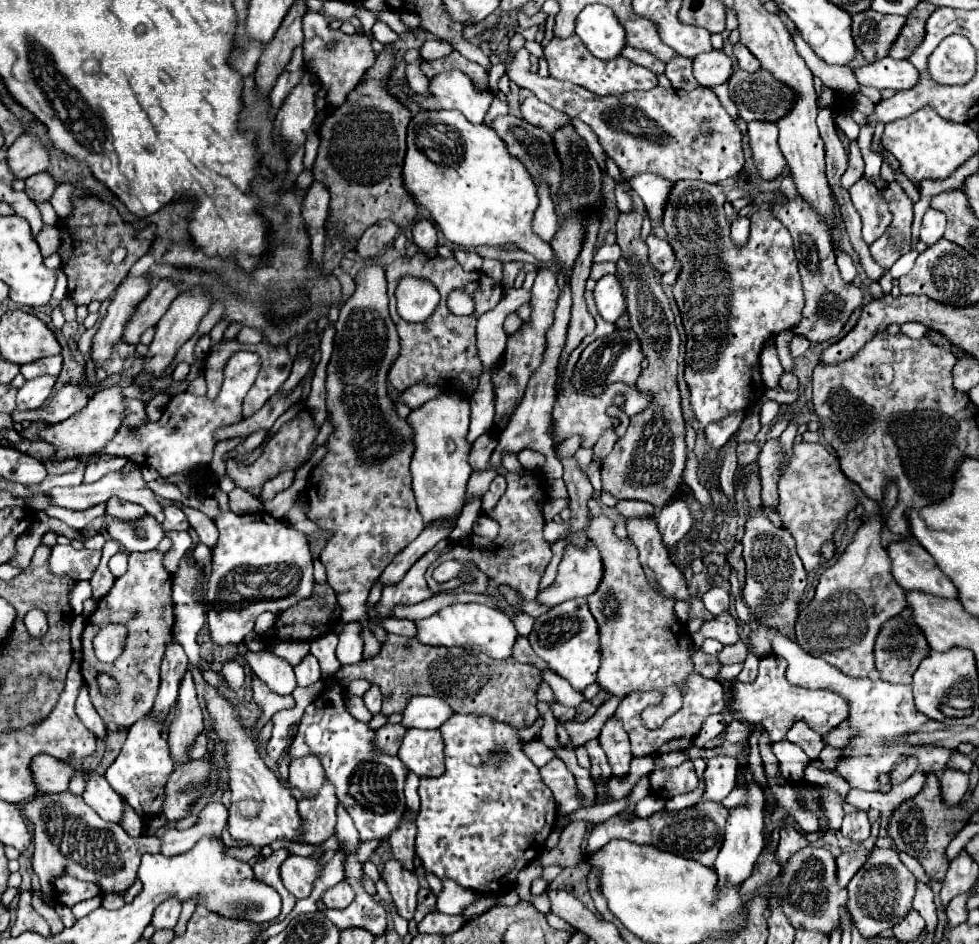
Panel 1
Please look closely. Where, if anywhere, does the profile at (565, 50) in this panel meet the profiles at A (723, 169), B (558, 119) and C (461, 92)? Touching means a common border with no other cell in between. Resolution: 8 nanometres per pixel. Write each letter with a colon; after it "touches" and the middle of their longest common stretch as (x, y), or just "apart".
A: touches (598, 94)
B: apart
C: apart

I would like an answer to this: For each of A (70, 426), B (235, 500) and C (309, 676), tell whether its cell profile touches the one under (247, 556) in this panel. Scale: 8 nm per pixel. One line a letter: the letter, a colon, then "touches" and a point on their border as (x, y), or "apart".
A: apart
B: touches (244, 514)
C: apart

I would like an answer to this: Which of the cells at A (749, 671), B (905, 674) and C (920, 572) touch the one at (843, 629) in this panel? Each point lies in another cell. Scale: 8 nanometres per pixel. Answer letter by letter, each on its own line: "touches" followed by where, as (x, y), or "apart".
A: apart
B: touches (875, 639)
C: touches (892, 574)

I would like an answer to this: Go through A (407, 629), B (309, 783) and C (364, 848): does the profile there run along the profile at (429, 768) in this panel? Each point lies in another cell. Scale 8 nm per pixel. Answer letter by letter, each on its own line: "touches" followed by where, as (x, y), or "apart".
A: apart
B: apart
C: apart

